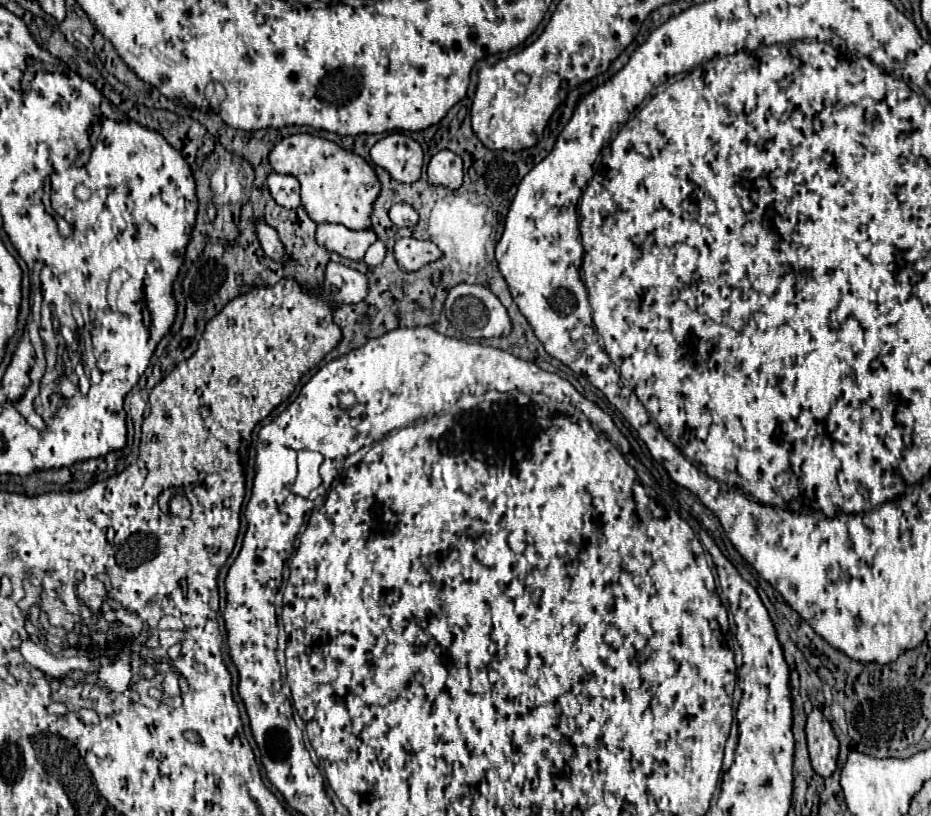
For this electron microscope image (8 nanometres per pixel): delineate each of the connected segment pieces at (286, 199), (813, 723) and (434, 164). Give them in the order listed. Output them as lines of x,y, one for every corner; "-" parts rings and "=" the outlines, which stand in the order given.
272,172
265,183
280,206
287,209
296,209
300,206
300,184
294,176
=
814,710
808,716
806,736
812,768
824,778
832,776
838,762
838,738
820,710
=
450,150
438,152
428,164
428,182
456,190
462,186
462,158

